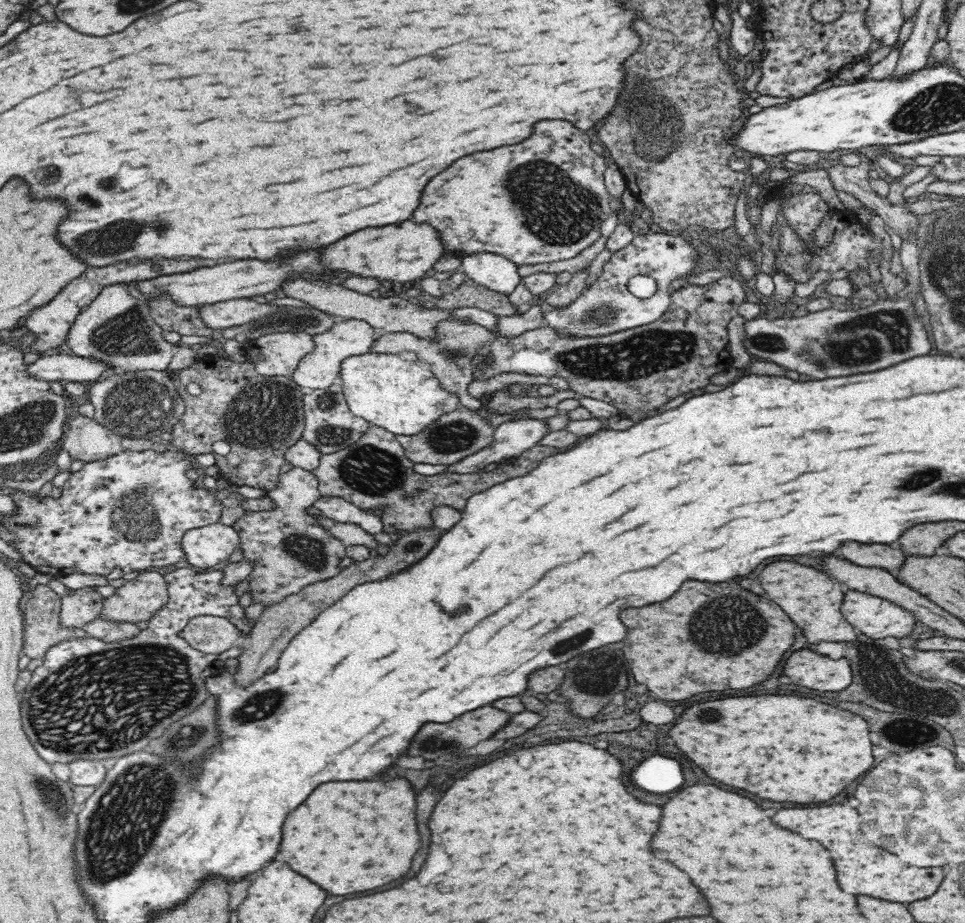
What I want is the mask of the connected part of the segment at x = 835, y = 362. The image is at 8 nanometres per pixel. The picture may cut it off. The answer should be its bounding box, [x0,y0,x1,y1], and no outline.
[743,295,930,380]

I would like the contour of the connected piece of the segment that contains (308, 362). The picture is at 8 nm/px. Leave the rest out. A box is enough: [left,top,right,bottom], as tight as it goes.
[291,320,379,391]

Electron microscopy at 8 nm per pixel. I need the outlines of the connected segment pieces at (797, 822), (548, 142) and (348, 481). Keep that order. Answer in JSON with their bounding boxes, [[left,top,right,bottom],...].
[[774,804,947,902],[412,120,612,266],[311,425,559,536]]

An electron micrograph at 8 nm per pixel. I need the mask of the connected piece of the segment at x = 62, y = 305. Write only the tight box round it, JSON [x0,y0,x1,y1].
[24,260,200,355]

